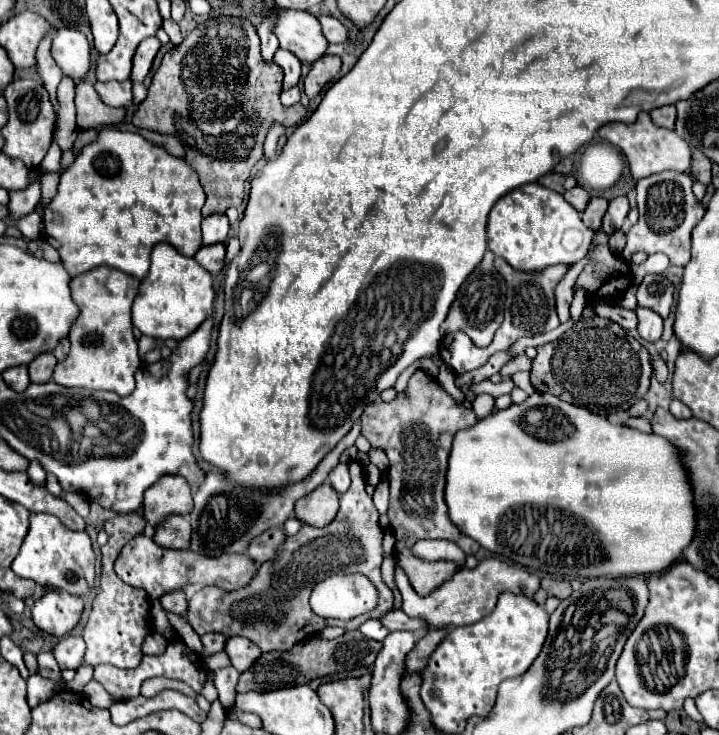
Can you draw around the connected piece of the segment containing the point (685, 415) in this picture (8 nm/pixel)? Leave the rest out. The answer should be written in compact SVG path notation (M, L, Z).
M678 399L672 401L670 413L672 413L676 419L690 419L690 417L692 417L692 413L688 411L688 407L686 407L682 401L678 401Z

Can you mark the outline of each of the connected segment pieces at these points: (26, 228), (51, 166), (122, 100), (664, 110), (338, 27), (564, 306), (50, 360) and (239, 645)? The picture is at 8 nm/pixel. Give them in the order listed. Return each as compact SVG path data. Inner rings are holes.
M32 211L30 215L24 215L22 219L18 219L16 227L28 239L38 239L44 230L43 219L36 211Z
M52 141L52 147L48 151L48 155L44 157L44 161L40 163L40 169L46 171L46 173L62 173L62 165L60 165L60 159L62 159L62 151L58 147L56 141Z
M126 79L122 83L96 81L94 87L96 87L98 95L102 97L102 101L110 107L130 107L132 105L132 81L130 79Z
M666 105L666 107L658 107L654 111L650 111L652 121L658 127L668 127L674 129L674 121L676 121L676 107L674 105Z
M332 15L320 17L322 23L322 33L330 43L346 43L348 41L348 29Z
M578 261L578 263L570 265L568 273L560 279L560 283L558 283L556 289L554 289L556 311L558 311L558 317L560 317L560 323L566 323L566 321L570 319L570 311L568 311L568 309L570 309L570 303L572 303L572 299L574 299L572 287L574 287L574 281L576 281L576 277L580 275L582 267L584 267L584 261Z
M52 353L38 355L38 359L34 359L34 363L28 365L28 369L30 369L30 381L32 383L46 383L46 381L50 381L56 363L58 361L56 361L56 357Z
M230 637L226 643L226 653L228 653L232 665L238 669L238 673L248 671L248 667L262 655L260 647L256 647L246 637Z

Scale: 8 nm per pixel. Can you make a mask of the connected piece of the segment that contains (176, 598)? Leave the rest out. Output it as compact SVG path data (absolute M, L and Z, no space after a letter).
M178 589L178 591L170 591L170 593L162 595L160 605L166 611L172 611L172 613L184 617L186 615L186 609L188 609L188 599L186 599L186 593L182 589Z

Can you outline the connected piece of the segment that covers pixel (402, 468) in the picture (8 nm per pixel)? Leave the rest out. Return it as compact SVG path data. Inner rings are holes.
M416 371L404 393L398 393L394 401L374 401L362 413L362 433L372 447L386 451L390 459L388 481L390 481L390 529L396 539L394 555L396 565L404 569L410 585L418 595L428 595L442 583L446 583L454 573L456 565L452 561L444 563L424 563L412 555L412 545L418 539L446 539L454 541L466 555L474 553L474 539L462 535L450 521L444 503L444 477L448 467L448 455L452 449L452 439L456 431L472 427L476 423L472 409L458 405L438 383L436 377Z

